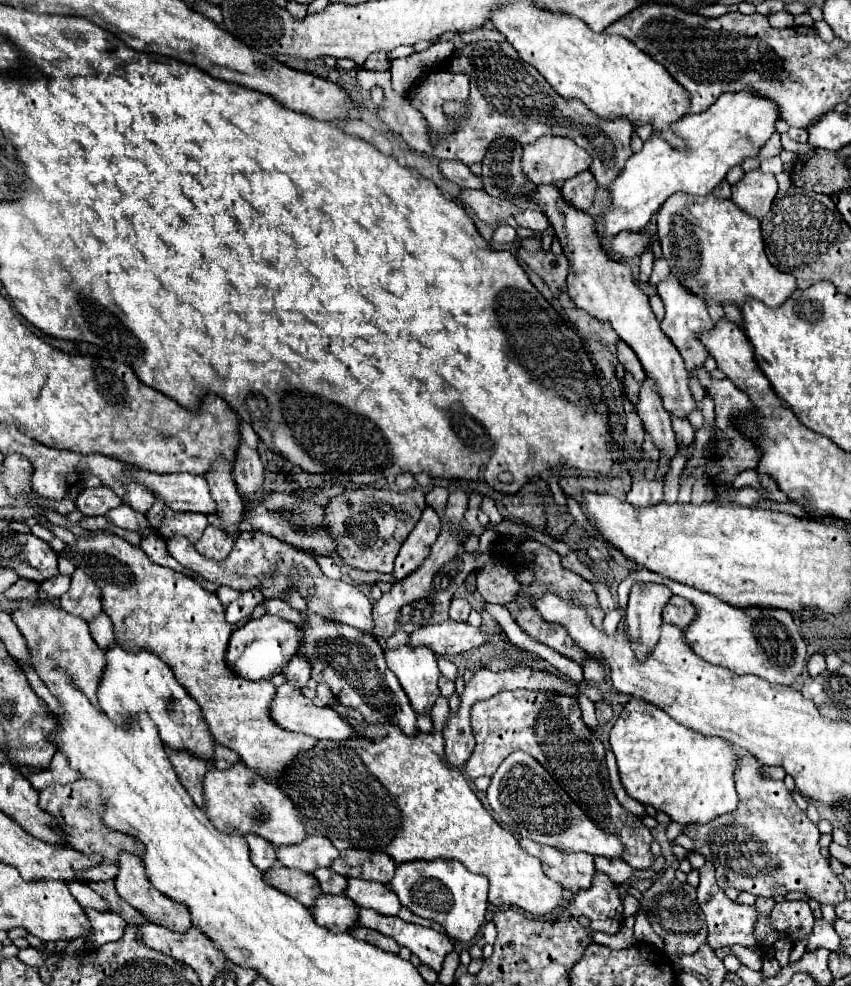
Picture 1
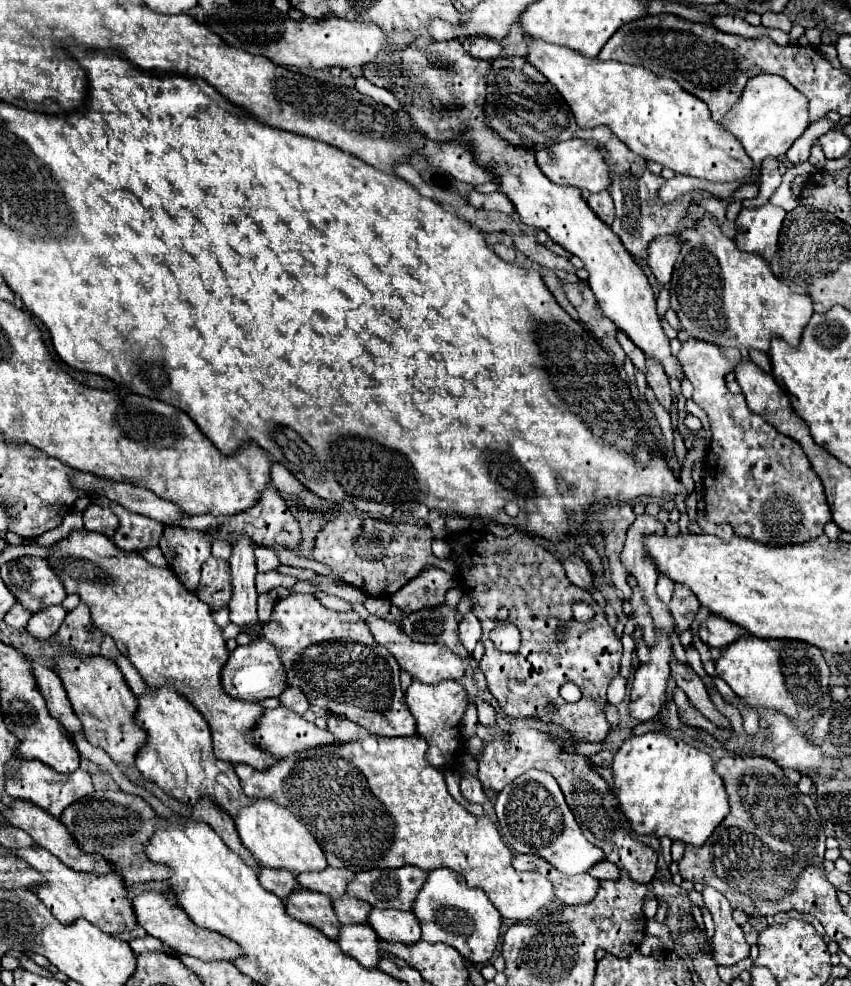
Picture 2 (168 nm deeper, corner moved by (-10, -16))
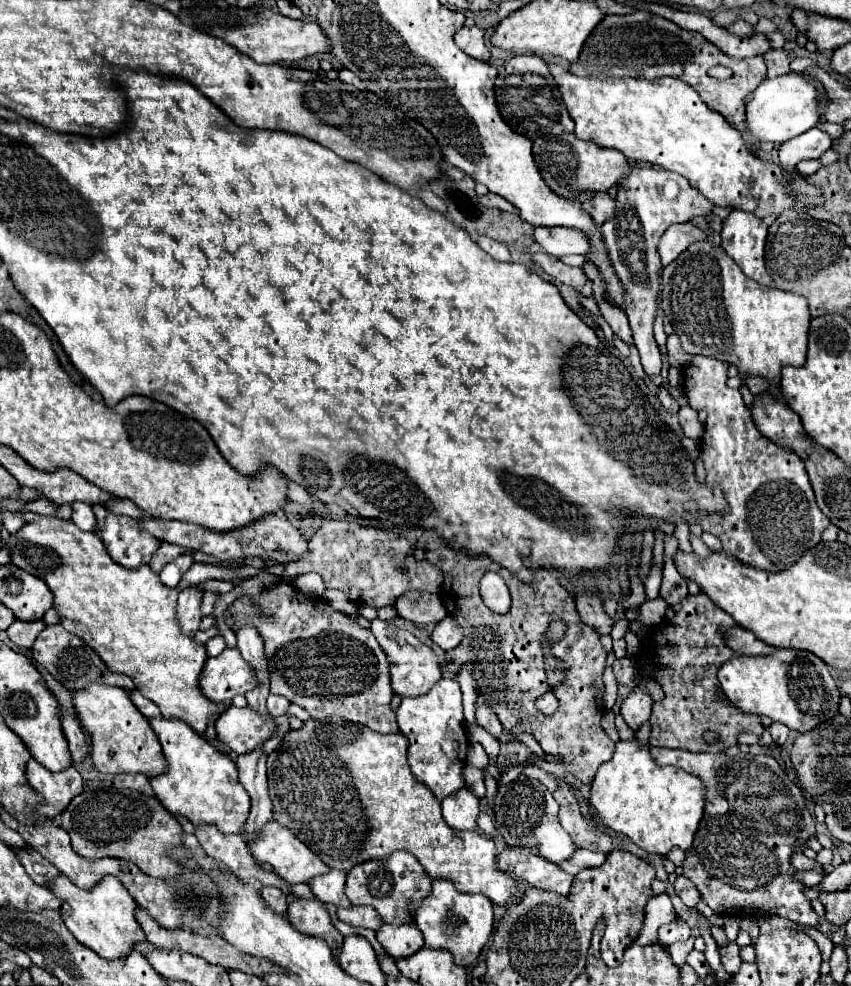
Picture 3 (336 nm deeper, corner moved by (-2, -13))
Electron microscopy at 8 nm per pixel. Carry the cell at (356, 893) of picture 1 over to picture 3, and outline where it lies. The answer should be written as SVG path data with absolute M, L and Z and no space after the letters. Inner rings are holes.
M383 923L377 933L377 941L383 945L385 953L391 955L393 959L409 957L411 953L417 953L419 947L425 945L423 935L419 933L419 929L415 925L395 927L395 925Z

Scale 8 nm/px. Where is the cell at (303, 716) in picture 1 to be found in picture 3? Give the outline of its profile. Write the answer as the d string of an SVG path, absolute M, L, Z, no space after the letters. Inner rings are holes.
M231 705L225 713L219 715L215 731L221 743L225 743L233 753L243 755L273 737L277 733L277 727L271 719L259 717L259 713L249 707L239 709Z

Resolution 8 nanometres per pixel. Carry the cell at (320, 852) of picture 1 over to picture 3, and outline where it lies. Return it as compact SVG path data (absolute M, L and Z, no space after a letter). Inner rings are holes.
M331 869L325 875L317 875L311 879L309 887L313 889L315 897L323 903L333 903L335 907L351 907L351 901L345 895L345 871Z

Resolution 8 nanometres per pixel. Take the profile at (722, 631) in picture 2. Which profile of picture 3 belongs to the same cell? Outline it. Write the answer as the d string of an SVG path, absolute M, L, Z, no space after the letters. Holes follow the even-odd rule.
M733 627L731 631L725 633L725 643L741 653L741 655L765 655L765 653L773 653L773 647L759 641L751 631L743 629L743 627Z

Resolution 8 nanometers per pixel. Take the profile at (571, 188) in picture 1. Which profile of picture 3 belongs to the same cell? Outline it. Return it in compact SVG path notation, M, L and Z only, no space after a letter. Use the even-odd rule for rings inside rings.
M595 193L593 199L583 203L583 211L595 221L595 225L603 225L615 215L615 201L607 193Z

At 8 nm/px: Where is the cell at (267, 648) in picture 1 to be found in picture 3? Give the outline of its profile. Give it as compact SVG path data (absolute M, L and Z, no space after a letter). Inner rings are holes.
M225 649L221 655L207 659L199 689L213 703L231 703L235 695L245 695L257 685L255 673L243 661L239 649Z

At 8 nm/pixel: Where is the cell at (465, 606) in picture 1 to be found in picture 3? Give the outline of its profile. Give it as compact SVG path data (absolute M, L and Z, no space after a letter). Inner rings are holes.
M447 615L443 621L439 621L431 633L431 641L443 651L457 647L461 643L461 639L463 639L463 631L459 629L457 621L451 615Z

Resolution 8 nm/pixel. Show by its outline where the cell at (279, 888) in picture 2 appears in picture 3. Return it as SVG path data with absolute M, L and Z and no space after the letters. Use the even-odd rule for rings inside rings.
M263 887L261 897L269 909L273 909L279 915L287 915L287 895L281 893L277 887Z

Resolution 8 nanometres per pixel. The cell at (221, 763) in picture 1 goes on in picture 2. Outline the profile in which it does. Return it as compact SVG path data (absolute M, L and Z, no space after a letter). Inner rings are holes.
M331 714L327 720L331 720L329 730L335 734L337 744L295 752L287 756L287 760L271 766L267 772L259 772L247 764L237 764L237 776L241 780L243 792L249 798L271 798L301 818L325 852L329 866L351 868L353 872L401 866L419 866L423 872L451 868L463 874L471 888L483 888L499 914L511 920L531 920L537 916L537 912L551 912L559 906L555 888L551 888L547 878L541 878L537 872L519 872L511 866L513 854L501 840L491 818L471 814L447 792L443 772L429 764L429 744L421 736L383 738L373 736L359 724L335 714Z

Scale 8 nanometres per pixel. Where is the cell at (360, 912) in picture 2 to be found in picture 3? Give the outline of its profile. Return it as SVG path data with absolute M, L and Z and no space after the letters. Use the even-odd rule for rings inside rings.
M353 905L351 909L337 909L337 917L351 927L363 927L371 931L377 931L379 925L383 925L381 917L369 905Z

